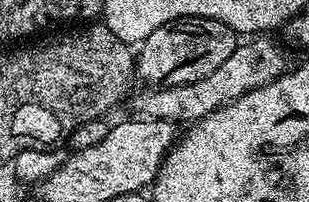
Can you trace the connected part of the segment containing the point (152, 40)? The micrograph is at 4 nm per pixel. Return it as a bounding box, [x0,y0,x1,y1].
[137,18,236,88]

